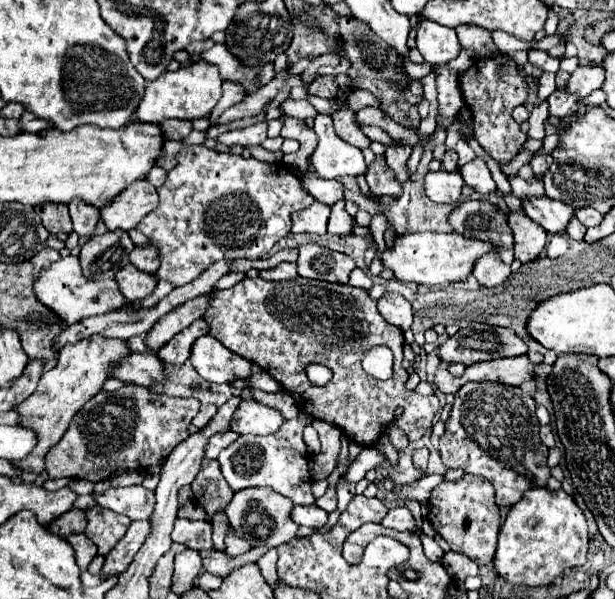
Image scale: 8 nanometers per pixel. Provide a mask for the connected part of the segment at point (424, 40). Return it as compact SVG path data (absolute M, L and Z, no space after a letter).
M420 20L416 30L416 48L426 62L438 64L456 58L462 46L458 44L458 36L452 28L442 28L430 20Z

